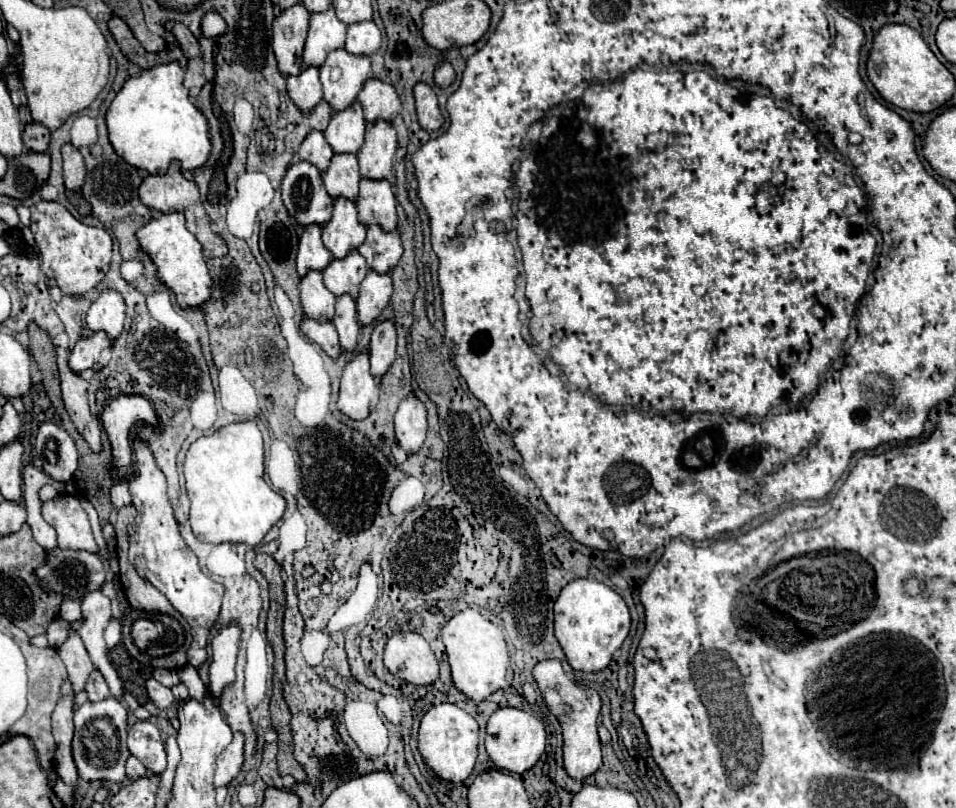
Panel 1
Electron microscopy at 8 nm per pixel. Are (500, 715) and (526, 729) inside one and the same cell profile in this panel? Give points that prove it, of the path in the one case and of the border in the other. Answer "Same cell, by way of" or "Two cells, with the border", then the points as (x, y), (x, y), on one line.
Same cell, by way of (513, 726)

